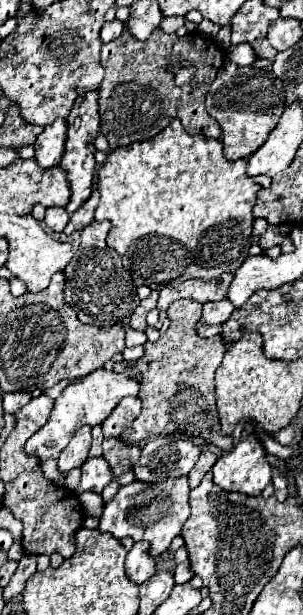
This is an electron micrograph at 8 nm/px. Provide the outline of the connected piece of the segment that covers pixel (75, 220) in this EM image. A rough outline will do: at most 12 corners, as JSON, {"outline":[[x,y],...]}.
{"outline":[[96,182],[90,200],[84,202],[72,216],[66,234],[82,230],[94,220],[98,206]]}

